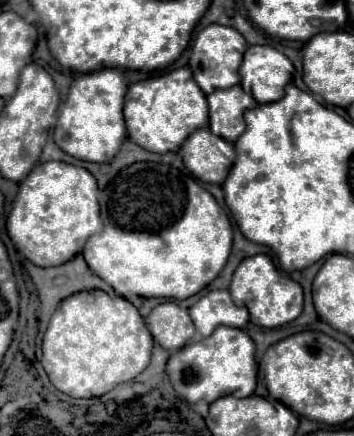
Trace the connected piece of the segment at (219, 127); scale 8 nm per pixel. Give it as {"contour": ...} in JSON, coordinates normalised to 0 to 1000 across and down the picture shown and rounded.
{"contour":[[[661,195],[650,204],[610,204],[593,213],[588,243],[593,300],[661,328],[695,296],[689,255],[723,245],[723,232],[712,218],[689,213],[678,195]]]}

